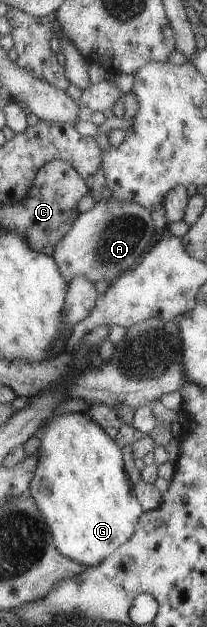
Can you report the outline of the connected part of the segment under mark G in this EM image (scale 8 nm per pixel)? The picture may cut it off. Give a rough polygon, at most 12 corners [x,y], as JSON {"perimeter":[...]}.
{"perimeter":[[85,415],[37,434],[26,494],[57,551],[97,566],[142,515]]}

